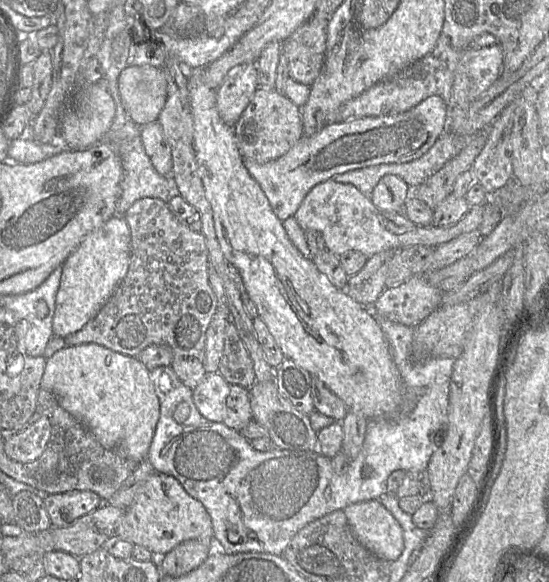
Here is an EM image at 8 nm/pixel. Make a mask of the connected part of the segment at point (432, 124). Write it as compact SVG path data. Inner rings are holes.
M432 95L408 111L381 116L353 118L325 126L313 136L302 136L283 156L258 163L244 158L244 165L259 184L275 215L283 222L294 216L307 193L336 174L379 164L401 164L423 156L446 131L448 108L441 96Z

